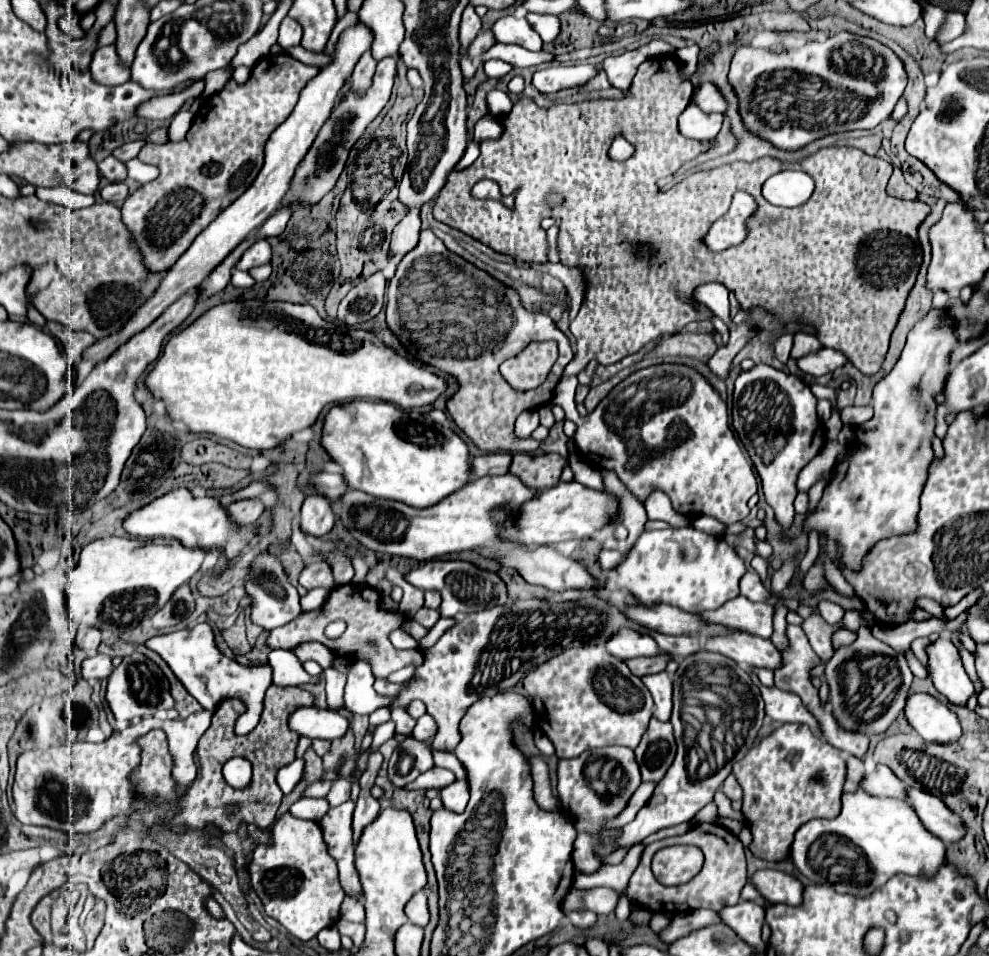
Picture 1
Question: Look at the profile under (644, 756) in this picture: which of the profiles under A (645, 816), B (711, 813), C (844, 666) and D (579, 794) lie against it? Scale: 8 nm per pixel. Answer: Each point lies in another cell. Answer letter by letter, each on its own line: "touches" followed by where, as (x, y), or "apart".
A: touches (673, 758)
B: apart
C: apart
D: touches (638, 765)

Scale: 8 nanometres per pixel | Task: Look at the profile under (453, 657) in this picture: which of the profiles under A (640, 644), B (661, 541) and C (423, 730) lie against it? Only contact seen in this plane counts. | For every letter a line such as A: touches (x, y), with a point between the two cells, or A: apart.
A: touches (625, 628)
B: touches (601, 595)
C: touches (434, 724)

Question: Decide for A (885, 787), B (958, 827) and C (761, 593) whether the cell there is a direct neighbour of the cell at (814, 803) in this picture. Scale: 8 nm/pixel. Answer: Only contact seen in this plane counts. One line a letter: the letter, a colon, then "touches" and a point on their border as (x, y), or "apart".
A: apart
B: apart
C: apart

